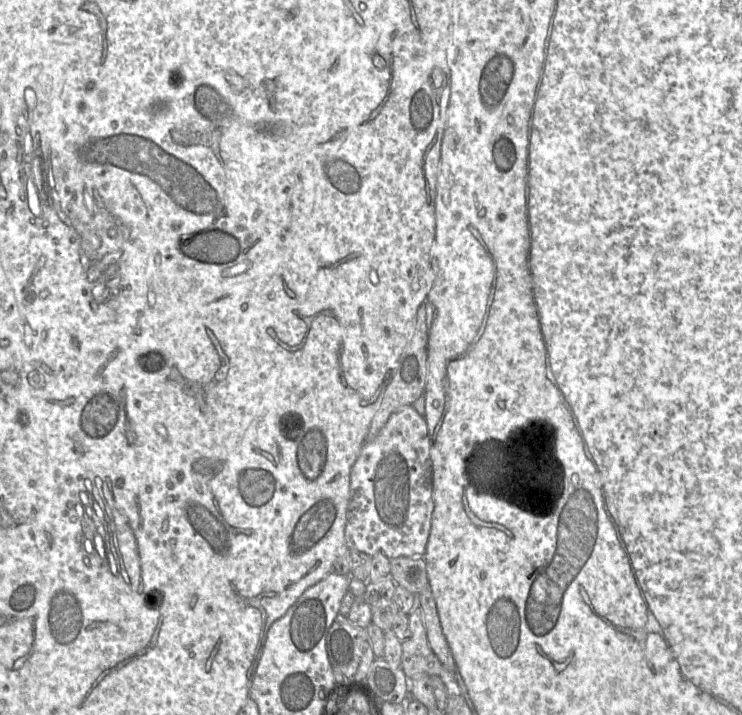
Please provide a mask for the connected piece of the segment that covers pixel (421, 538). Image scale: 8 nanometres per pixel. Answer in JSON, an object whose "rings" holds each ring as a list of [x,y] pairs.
{"rings":[[[410,405],[391,414],[373,439],[365,442],[350,476],[345,541],[349,550],[373,556],[383,553],[389,560],[397,557],[424,557],[434,512],[433,462],[427,423]]]}

